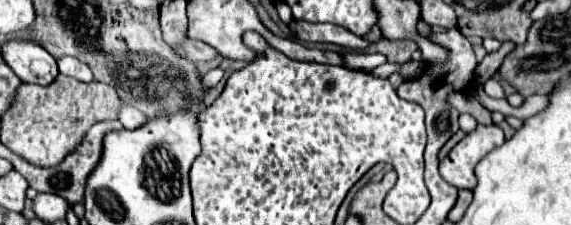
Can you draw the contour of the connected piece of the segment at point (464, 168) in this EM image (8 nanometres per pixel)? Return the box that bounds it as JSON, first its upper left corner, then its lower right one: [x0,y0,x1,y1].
[440,124,504,190]

